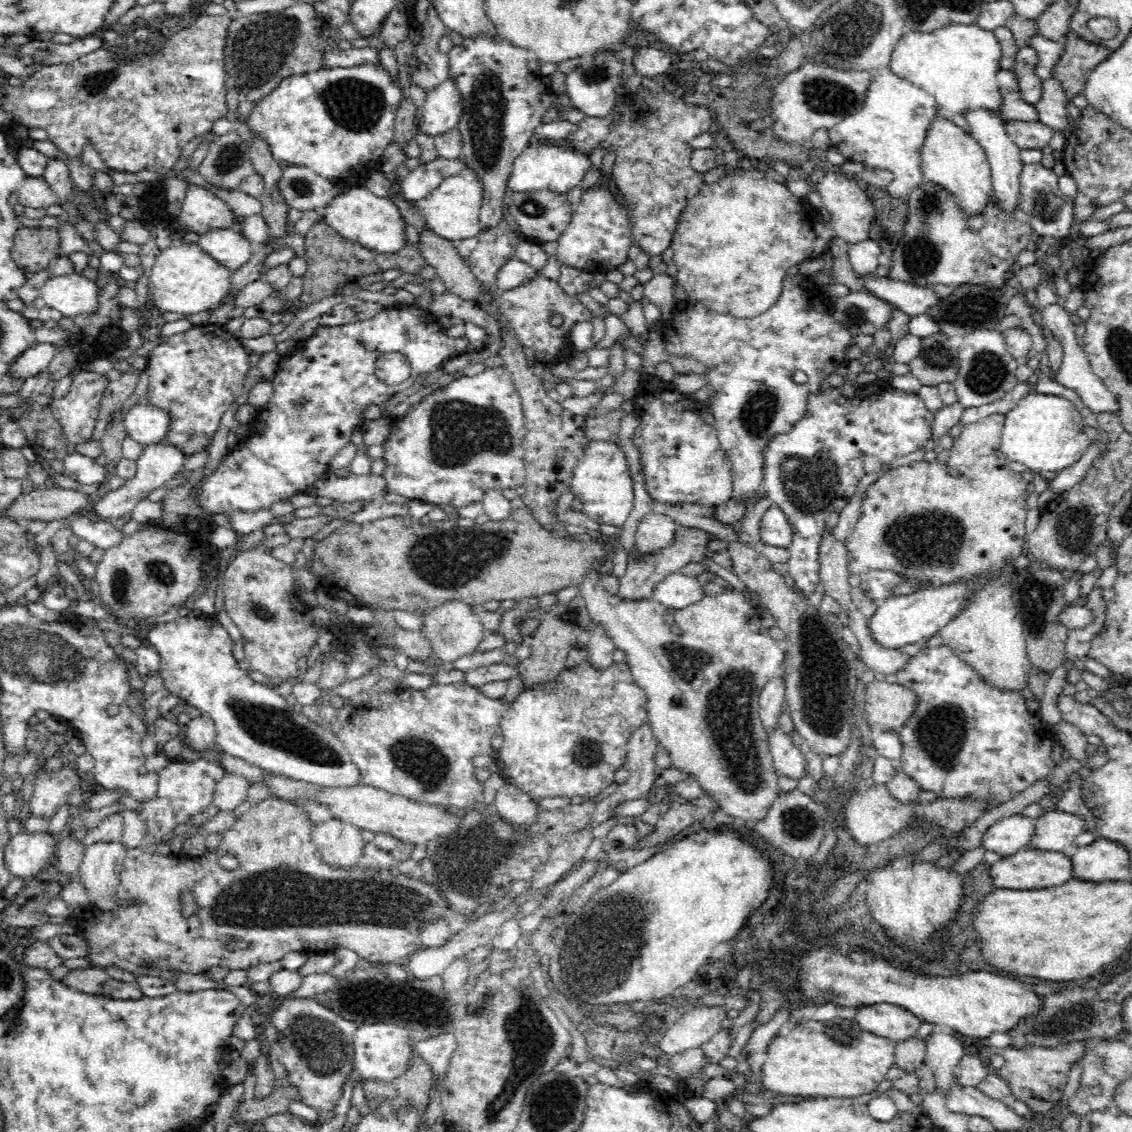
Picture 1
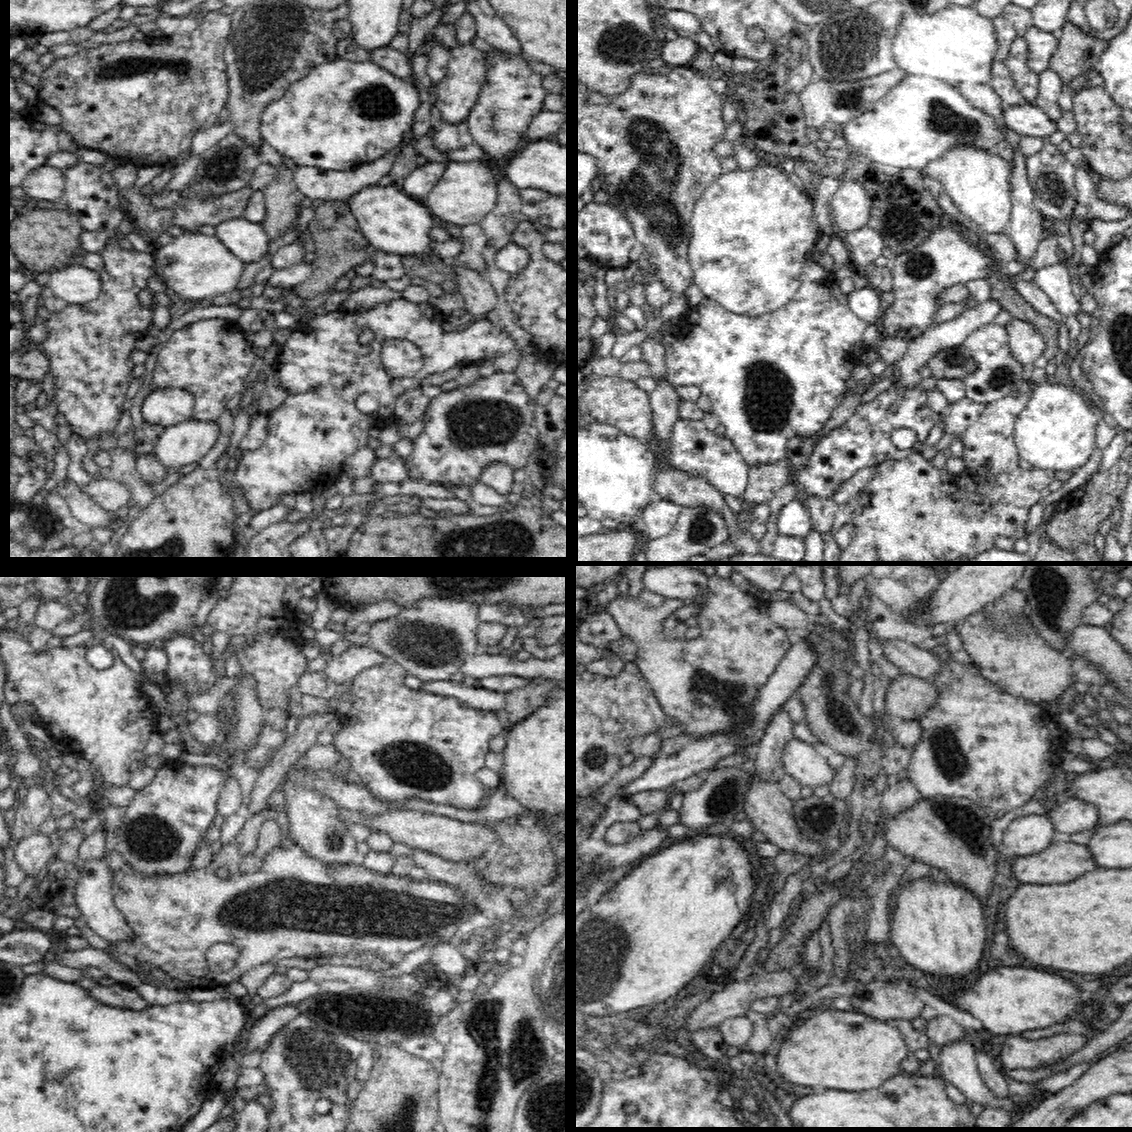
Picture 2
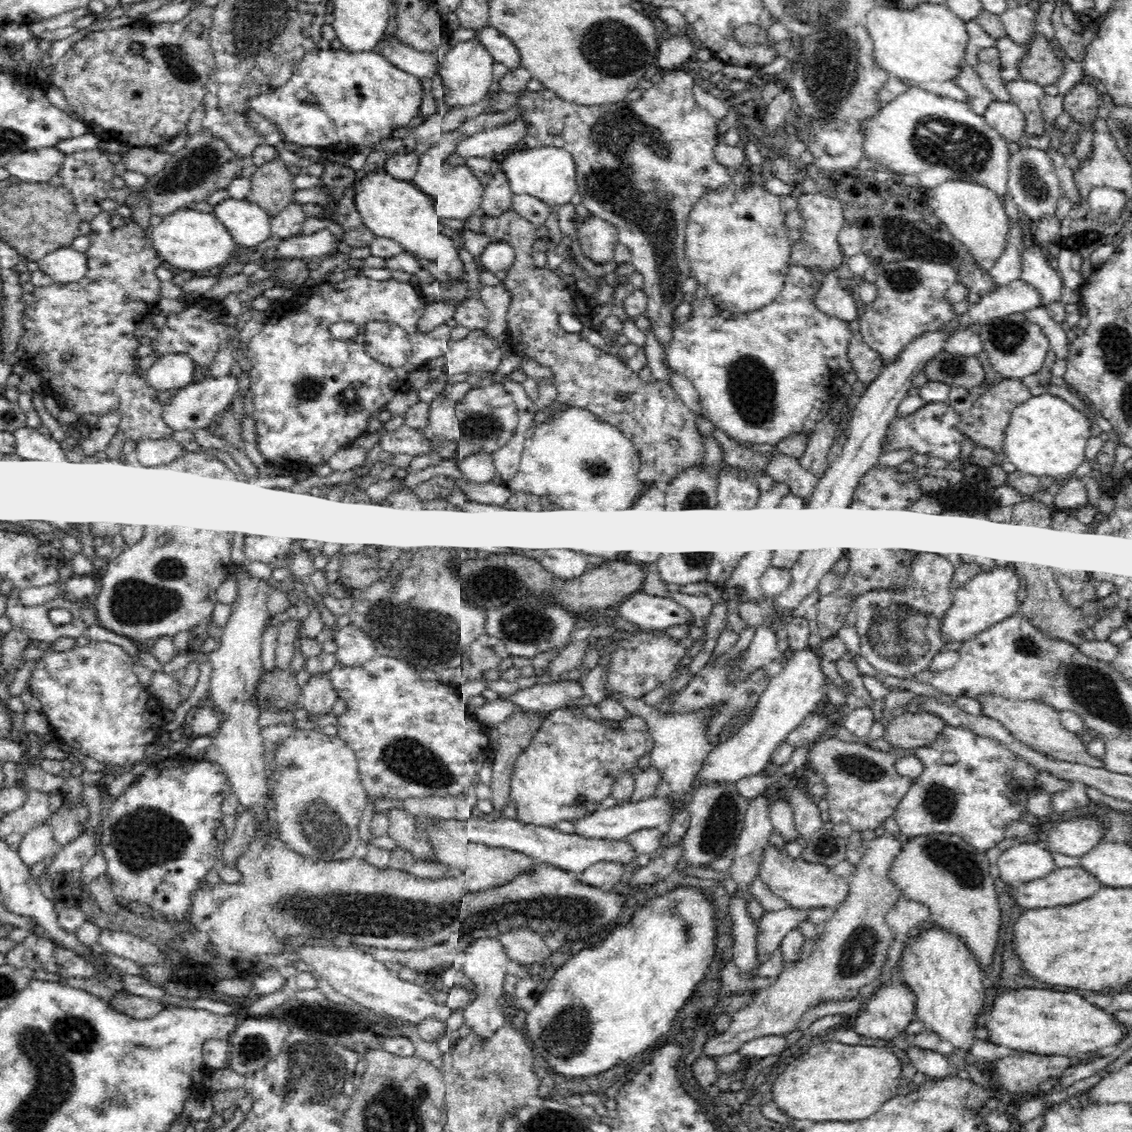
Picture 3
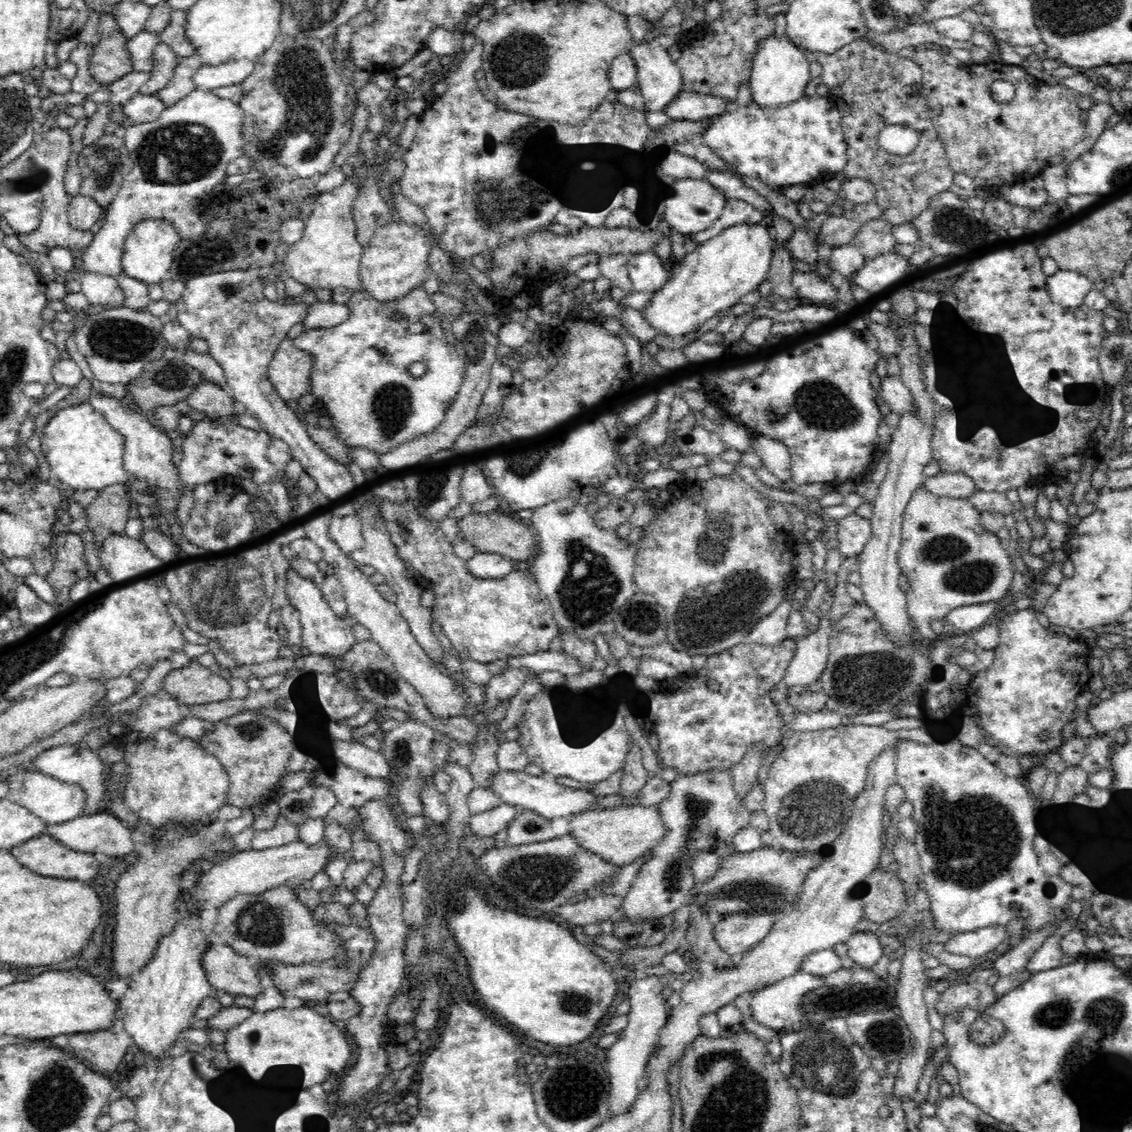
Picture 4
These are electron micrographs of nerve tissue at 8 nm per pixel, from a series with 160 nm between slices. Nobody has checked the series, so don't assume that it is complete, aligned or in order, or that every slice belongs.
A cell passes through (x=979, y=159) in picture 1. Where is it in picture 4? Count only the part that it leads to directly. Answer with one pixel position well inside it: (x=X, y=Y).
(x=148, y=253)

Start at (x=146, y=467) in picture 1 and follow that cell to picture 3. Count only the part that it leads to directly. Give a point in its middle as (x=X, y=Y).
(x=193, y=406)

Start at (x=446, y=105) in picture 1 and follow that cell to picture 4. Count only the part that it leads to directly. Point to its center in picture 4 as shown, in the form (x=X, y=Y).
(x=660, y=80)

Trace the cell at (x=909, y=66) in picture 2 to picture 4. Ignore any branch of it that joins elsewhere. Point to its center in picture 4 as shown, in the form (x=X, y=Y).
(x=225, y=26)

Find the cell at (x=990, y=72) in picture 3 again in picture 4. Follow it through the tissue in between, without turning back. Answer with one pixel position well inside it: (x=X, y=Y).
(x=164, y=61)

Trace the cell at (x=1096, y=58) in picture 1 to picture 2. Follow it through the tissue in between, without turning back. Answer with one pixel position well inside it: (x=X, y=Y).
(x=1075, y=52)

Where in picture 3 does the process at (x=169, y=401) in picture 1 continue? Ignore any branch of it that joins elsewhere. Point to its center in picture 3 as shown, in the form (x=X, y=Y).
(x=197, y=332)

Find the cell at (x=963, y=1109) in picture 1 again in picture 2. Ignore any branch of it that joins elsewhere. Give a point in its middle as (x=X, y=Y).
(x=957, y=1063)

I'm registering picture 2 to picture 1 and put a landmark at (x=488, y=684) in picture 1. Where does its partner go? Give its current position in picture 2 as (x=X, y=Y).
(x=487, y=695)

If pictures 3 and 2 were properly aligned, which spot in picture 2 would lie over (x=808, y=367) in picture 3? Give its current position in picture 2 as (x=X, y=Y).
(x=818, y=366)

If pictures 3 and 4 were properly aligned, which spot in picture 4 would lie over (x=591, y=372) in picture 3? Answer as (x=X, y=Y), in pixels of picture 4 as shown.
(x=550, y=402)

